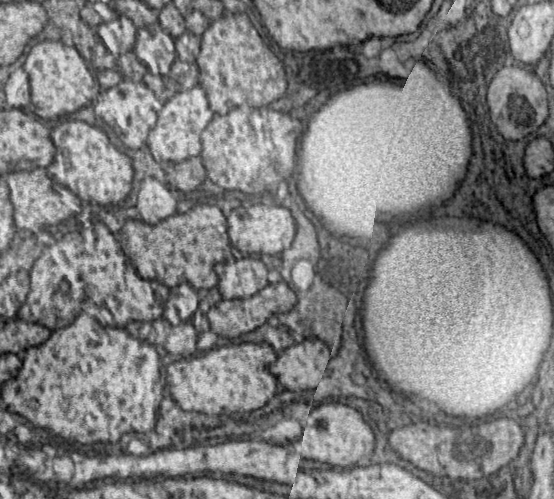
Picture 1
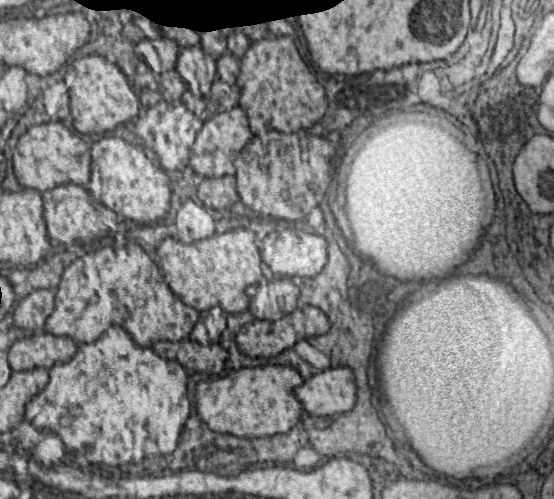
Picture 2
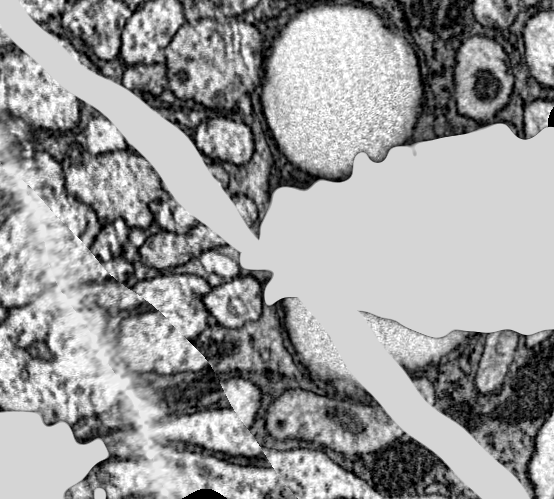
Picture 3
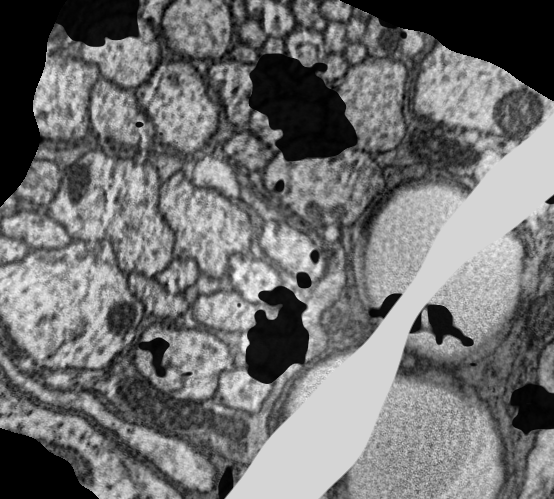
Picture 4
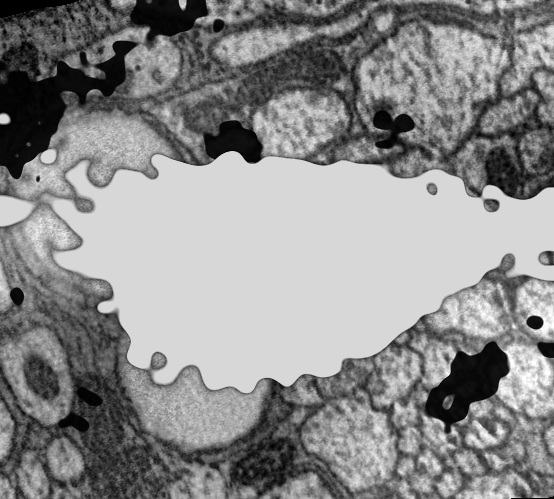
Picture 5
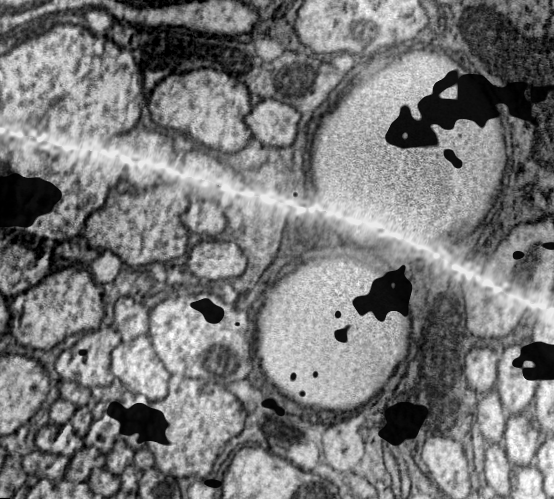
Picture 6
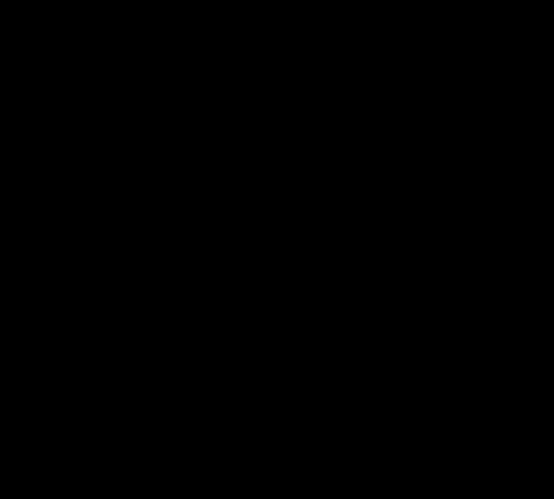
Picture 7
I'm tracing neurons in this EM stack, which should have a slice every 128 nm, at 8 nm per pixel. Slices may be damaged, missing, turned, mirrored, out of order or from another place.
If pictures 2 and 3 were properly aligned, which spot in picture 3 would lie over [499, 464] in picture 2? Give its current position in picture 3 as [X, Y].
[427, 354]

